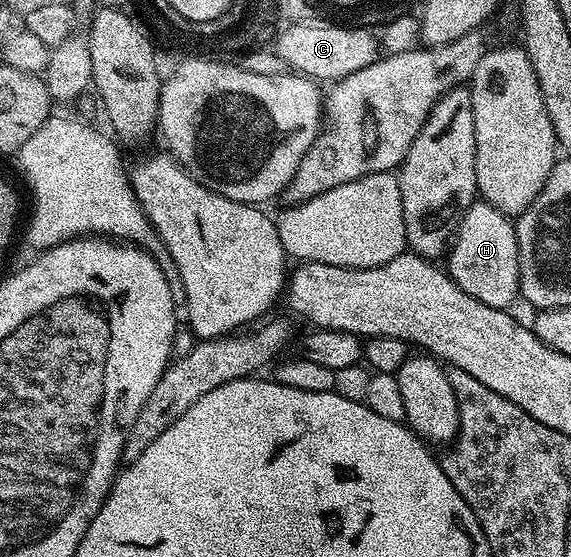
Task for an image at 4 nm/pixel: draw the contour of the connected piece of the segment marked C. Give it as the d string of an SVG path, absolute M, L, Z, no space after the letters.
M307 19L287 24L277 34L276 52L279 62L287 70L301 73L303 77L319 83L333 83L352 75L352 71L360 71L360 67L368 67L368 63L378 60L380 41L375 34L373 37L366 29L349 29L344 23L329 28L321 20Z

